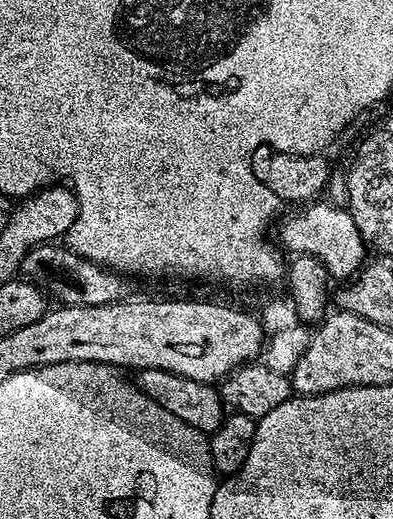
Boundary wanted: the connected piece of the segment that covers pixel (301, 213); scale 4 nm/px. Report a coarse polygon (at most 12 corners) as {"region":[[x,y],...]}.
{"region":[[307,203],[283,215],[277,243],[349,281],[367,245],[345,207]]}

